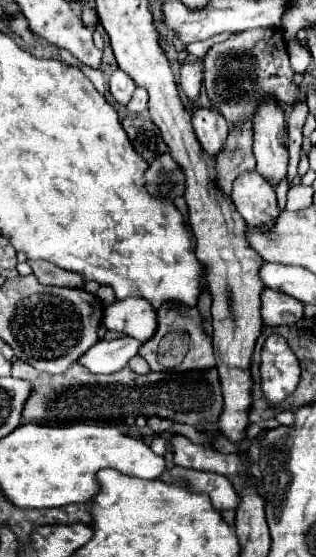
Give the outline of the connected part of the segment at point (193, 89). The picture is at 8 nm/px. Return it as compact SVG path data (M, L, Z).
M191 62L191 64L181 66L179 86L189 100L195 100L199 96L201 82L203 82L203 78L201 78L201 64L199 62Z

